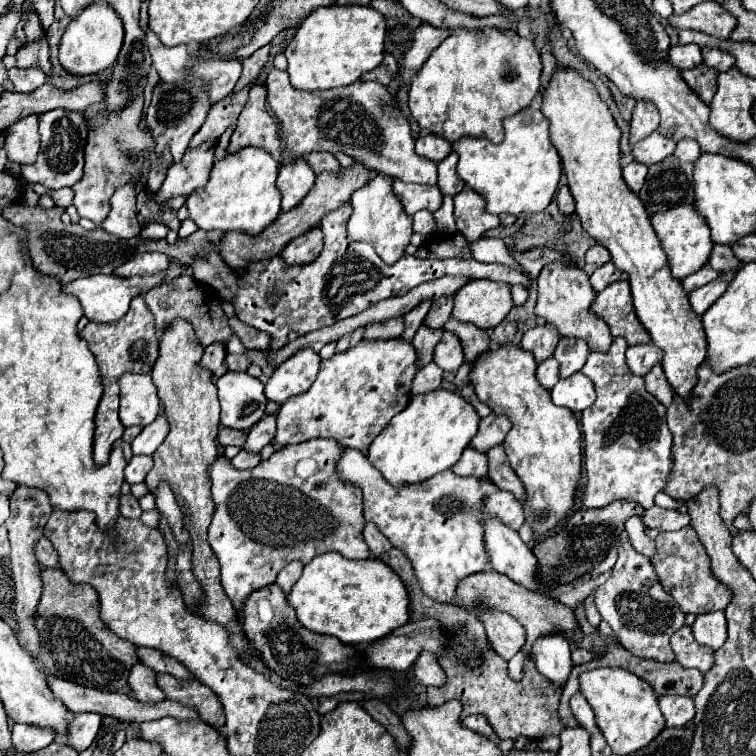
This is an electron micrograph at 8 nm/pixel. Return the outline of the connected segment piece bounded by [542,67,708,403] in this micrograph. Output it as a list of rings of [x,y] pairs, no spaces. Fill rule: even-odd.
[[[564,67],[556,71],[548,89],[542,91],[542,113],[550,121],[550,137],[562,157],[582,227],[610,251],[612,263],[630,275],[628,281],[636,315],[654,345],[664,351],[662,367],[670,387],[688,403],[688,395],[696,385],[696,369],[706,359],[706,333],[700,315],[688,303],[688,293],[670,273],[668,259],[642,201],[622,179],[620,129],[612,113],[600,101],[596,87],[588,79]]]

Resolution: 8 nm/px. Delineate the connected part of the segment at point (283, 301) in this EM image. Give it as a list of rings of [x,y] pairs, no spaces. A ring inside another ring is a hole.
[[[346,205],[344,209],[338,209],[336,213],[328,213],[328,217],[324,217],[324,221],[320,223],[320,229],[324,231],[324,251],[318,255],[316,261],[308,265],[288,267],[280,257],[248,265],[248,273],[242,277],[232,305],[236,309],[236,317],[242,323],[272,335],[270,349],[280,349],[284,343],[288,343],[290,331],[306,335],[310,331],[328,327],[338,319],[358,315],[378,301],[406,295],[420,283],[448,275],[504,281],[508,285],[530,287],[530,279],[526,277],[526,273],[500,263],[480,263],[476,259],[418,259],[412,255],[404,255],[390,267],[374,253],[372,245],[346,241],[346,223],[350,215],[352,207]],[[272,291],[280,293],[280,299],[274,307],[266,303],[266,297]]]

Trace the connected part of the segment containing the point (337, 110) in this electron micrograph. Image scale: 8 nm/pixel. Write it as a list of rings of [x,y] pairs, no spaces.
[[[272,69],[266,79],[266,89],[270,109],[278,117],[286,147],[294,157],[310,151],[342,151],[356,161],[364,161],[376,173],[398,177],[404,183],[436,185],[436,163],[414,151],[410,125],[384,85],[356,81],[340,89],[308,93],[292,89],[286,71]]]

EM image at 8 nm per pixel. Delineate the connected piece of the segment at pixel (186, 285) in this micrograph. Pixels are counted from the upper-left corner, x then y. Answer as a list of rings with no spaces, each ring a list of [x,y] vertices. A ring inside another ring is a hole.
[[[194,277],[166,279],[158,287],[150,289],[148,293],[144,293],[144,299],[148,303],[148,309],[156,317],[156,331],[158,331],[158,335],[164,333],[172,325],[174,319],[188,321],[194,327],[196,337],[198,337],[198,341],[204,347],[208,347],[208,345],[212,345],[216,341],[226,343],[234,335],[232,329],[228,327],[228,317],[222,311],[222,305],[220,305],[220,299],[218,299],[216,291],[212,287],[196,281]]]

